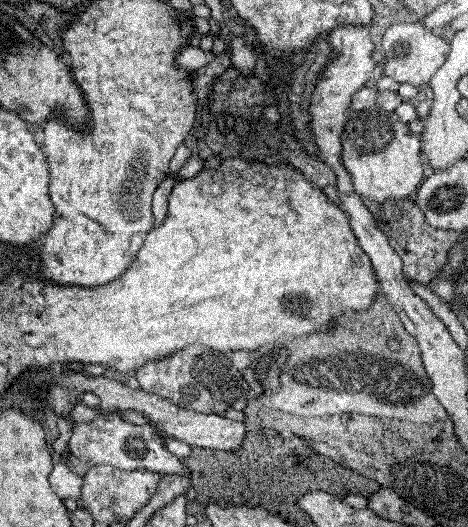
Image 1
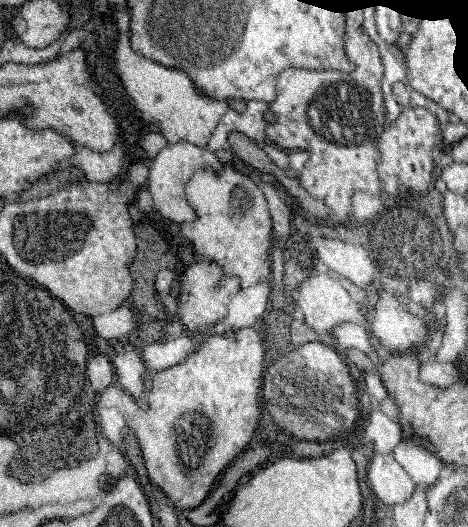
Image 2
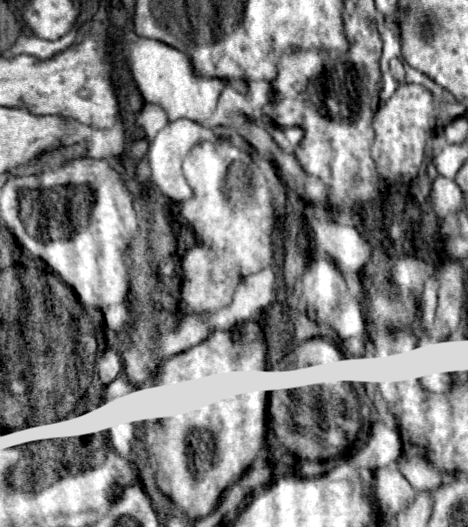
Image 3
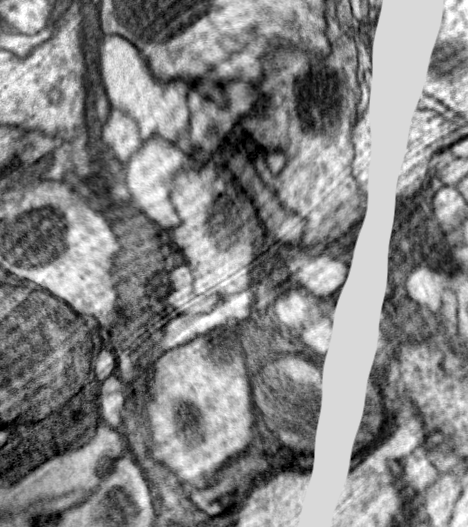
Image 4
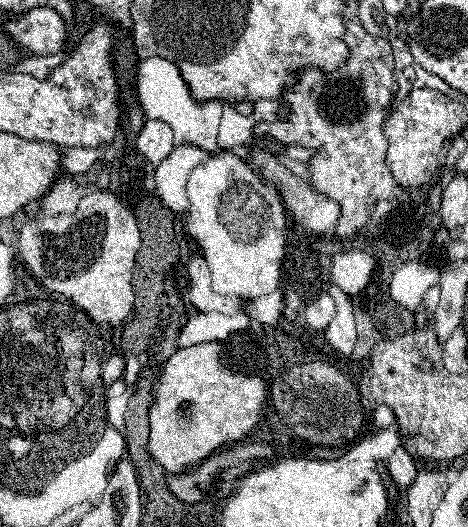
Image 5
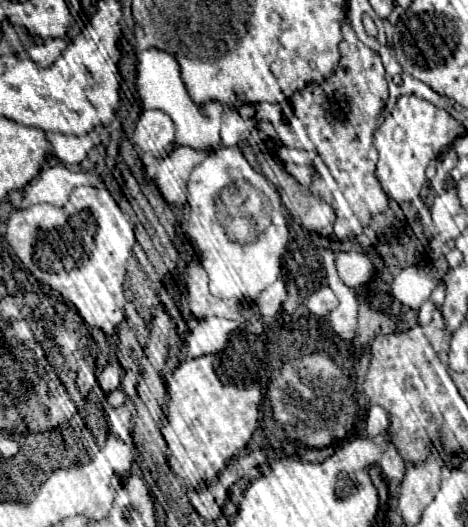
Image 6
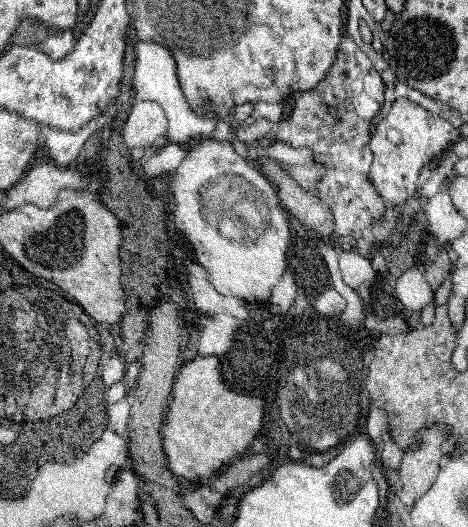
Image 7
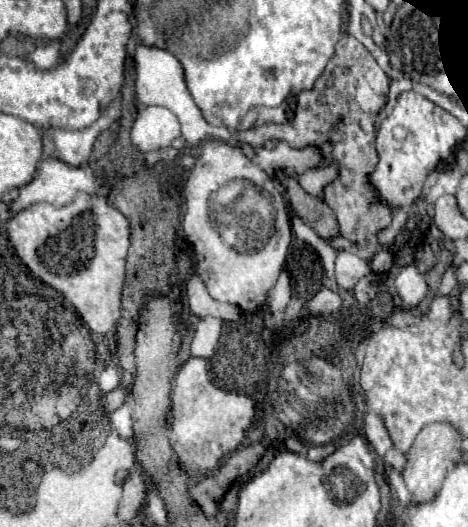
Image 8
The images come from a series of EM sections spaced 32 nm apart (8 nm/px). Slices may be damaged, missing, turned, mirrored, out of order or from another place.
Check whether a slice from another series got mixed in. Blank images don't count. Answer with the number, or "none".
1

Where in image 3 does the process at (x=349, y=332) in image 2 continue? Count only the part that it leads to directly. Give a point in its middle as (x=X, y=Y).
(x=347, y=323)

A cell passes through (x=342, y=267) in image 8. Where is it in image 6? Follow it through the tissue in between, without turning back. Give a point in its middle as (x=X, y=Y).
(x=355, y=270)

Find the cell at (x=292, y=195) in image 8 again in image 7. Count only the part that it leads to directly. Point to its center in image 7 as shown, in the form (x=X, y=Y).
(x=313, y=213)

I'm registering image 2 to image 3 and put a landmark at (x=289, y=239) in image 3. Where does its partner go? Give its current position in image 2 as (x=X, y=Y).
(x=291, y=257)

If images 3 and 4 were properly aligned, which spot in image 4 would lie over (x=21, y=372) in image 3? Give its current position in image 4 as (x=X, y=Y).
(x=21, y=369)

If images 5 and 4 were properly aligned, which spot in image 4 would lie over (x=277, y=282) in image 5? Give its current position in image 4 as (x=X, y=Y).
(x=249, y=282)

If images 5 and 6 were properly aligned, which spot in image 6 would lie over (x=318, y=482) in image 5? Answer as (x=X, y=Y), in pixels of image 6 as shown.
(x=303, y=487)

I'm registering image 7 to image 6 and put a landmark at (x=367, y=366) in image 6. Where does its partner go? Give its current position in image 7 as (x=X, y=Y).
(x=372, y=368)

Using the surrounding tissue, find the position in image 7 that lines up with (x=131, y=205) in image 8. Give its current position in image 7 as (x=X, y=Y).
(x=116, y=202)

